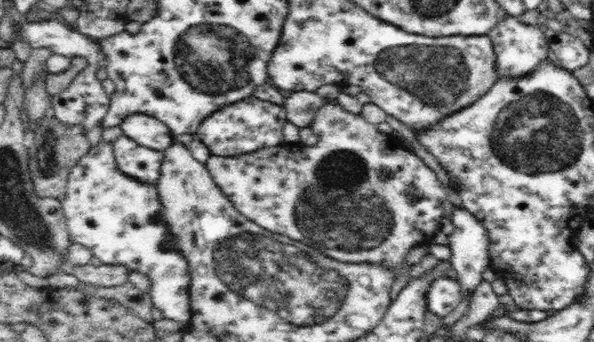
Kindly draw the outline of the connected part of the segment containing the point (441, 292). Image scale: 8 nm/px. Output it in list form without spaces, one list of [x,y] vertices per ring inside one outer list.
[[[443,274],[441,278],[433,280],[427,290],[426,310],[442,319],[461,304],[462,294],[458,282]]]

